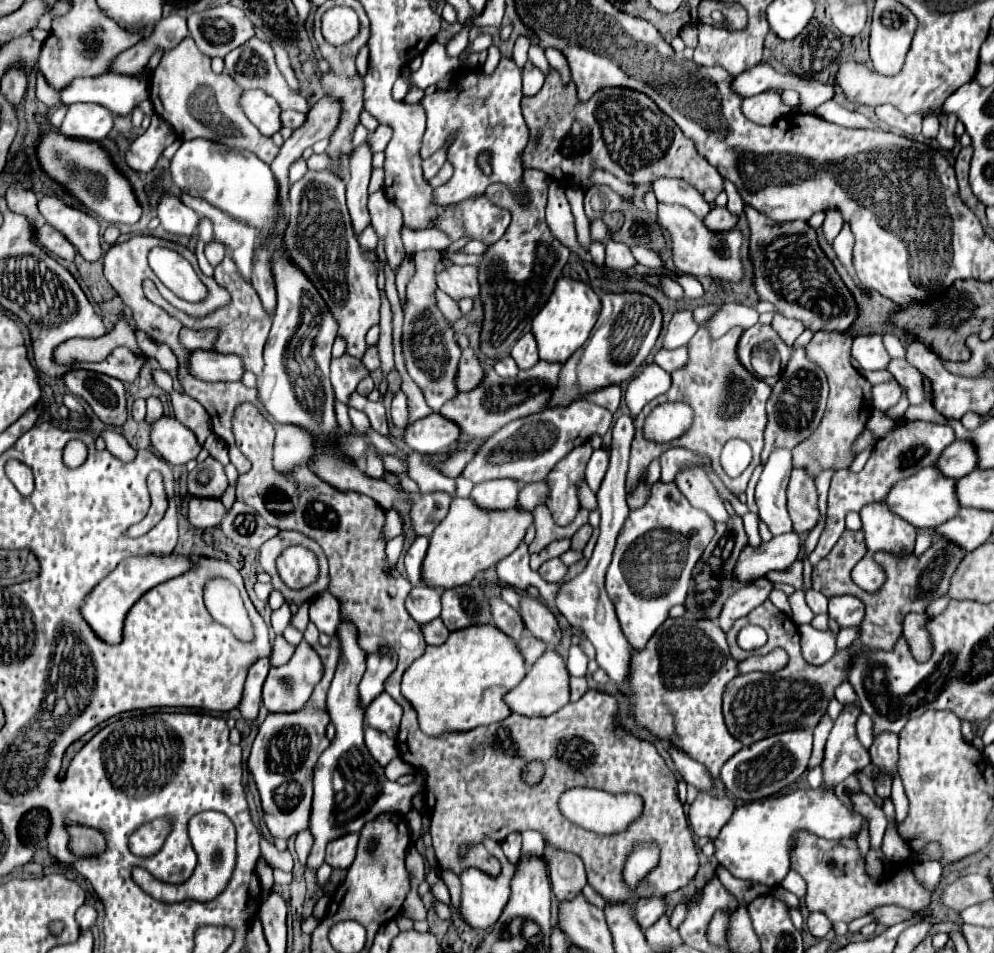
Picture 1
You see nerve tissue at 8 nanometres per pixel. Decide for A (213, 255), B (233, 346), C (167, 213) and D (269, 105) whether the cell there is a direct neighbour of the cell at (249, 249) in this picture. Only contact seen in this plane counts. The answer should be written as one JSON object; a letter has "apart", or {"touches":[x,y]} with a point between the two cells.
{"A":{"touches":[222,244]},"B":{"touches":[237,269]},"C":{"touches":[189,207]},"D":"apart"}

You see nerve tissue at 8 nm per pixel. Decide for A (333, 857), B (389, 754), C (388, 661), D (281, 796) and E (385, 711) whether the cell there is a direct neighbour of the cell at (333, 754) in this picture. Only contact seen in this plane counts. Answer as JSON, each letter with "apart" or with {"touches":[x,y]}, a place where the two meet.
{"A":{"touches":[333,840]},"B":{"touches":[369,750]},"C":{"touches":[359,682]},"D":{"touches":[332,679]},"E":{"touches":[363,717]}}

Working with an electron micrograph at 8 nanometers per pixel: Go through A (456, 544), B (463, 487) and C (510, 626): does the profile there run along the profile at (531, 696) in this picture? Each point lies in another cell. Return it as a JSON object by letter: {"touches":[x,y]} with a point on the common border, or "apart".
{"A":"apart","B":"apart","C":"apart"}

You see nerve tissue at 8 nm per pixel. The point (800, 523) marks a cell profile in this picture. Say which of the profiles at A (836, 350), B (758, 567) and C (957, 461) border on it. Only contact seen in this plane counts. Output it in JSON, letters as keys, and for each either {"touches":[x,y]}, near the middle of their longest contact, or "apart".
{"A":{"touches":[805,472]},"B":{"touches":[798,533]},"C":"apart"}

